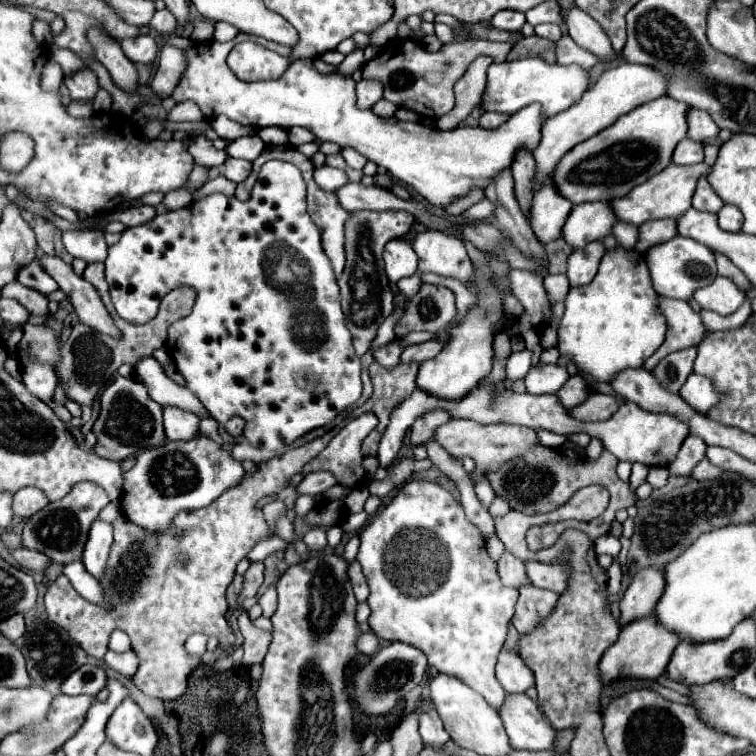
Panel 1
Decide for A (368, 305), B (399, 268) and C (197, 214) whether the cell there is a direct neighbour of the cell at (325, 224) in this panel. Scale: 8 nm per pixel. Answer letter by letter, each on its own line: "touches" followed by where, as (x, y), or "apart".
A: touches (343, 249)
B: apart
C: touches (320, 235)

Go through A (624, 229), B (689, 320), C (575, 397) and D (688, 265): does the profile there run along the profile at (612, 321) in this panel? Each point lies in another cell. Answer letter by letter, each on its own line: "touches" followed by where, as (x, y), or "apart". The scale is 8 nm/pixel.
A: touches (625, 248)
B: touches (665, 332)
C: touches (582, 378)
D: touches (650, 276)

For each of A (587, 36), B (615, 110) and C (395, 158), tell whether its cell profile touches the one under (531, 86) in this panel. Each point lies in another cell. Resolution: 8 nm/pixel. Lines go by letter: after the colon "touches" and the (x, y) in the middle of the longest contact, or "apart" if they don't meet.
A: apart
B: touches (570, 105)
C: touches (531, 104)

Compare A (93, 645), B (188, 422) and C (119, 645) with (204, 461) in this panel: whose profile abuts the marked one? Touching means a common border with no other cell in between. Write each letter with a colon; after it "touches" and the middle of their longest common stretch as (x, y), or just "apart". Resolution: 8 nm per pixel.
A: touches (181, 510)
B: touches (183, 440)
C: apart

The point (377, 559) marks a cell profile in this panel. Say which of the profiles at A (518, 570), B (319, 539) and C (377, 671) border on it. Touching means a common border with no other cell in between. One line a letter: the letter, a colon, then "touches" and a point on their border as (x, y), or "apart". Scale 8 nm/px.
A: touches (502, 581)
B: apart
C: touches (413, 645)

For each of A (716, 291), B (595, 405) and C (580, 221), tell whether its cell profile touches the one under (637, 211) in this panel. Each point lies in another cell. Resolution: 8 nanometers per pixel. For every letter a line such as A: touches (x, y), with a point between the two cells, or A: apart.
A: apart
B: apart
C: touches (614, 211)

